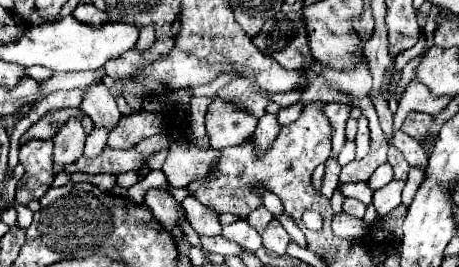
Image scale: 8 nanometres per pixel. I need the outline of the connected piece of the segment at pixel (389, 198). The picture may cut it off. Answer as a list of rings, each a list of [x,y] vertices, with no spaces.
[[[391,181],[391,183],[387,183],[385,187],[381,187],[381,189],[377,189],[373,193],[373,205],[375,205],[377,213],[379,213],[377,219],[385,217],[389,211],[393,211],[397,205],[401,205],[403,185],[405,185],[403,181]]]

